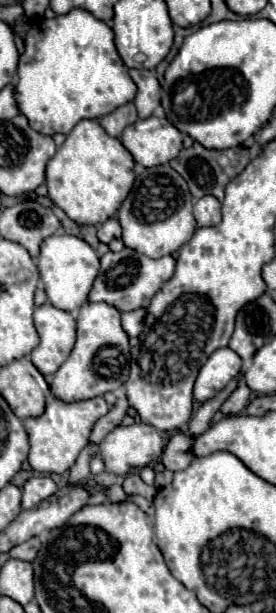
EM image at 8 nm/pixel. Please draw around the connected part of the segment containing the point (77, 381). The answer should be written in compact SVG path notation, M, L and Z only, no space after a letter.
M86 303L78 315L78 337L72 353L62 363L62 367L54 373L54 381L50 391L56 399L64 403L86 401L106 391L118 389L128 379L130 367L130 345L128 335L120 325L120 311L108 307L106 303Z

